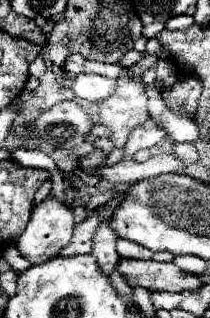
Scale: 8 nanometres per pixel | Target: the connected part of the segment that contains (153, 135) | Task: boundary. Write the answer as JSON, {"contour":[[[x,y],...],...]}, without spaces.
{"contour":[[[150,119],[148,123],[144,123],[142,127],[134,129],[128,137],[128,143],[124,145],[124,157],[122,159],[132,159],[136,151],[140,149],[150,149],[154,145],[158,145],[164,139],[164,131],[156,127],[156,123]]]}

